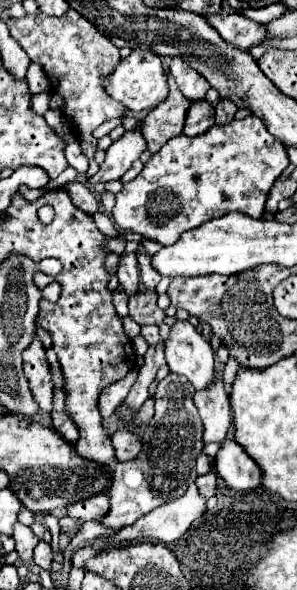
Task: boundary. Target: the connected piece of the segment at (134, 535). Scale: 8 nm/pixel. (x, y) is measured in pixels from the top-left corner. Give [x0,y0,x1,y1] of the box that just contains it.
[104,484,206,544]

